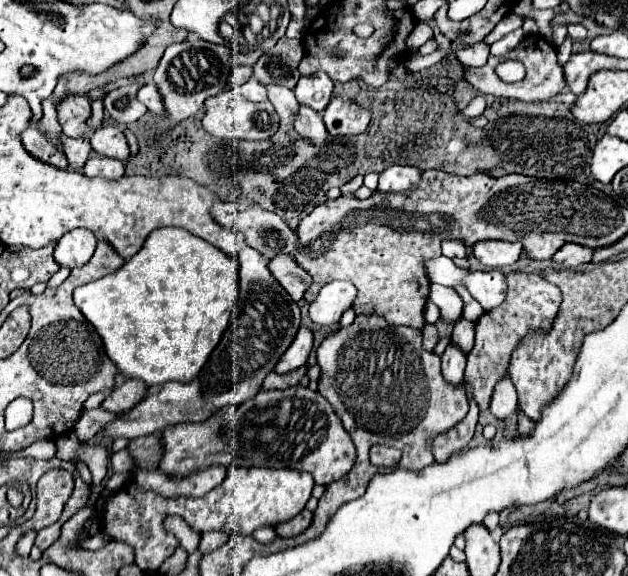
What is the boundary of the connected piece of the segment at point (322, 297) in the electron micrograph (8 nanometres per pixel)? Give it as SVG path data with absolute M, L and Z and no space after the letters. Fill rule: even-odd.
M332 281L324 285L310 305L310 319L318 325L334 325L340 321L344 311L348 311L356 299L358 291L348 281Z

